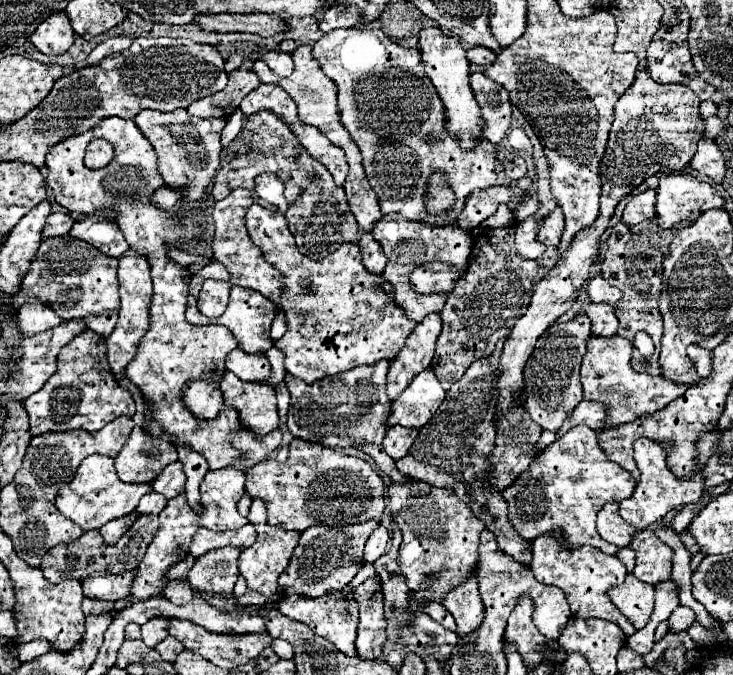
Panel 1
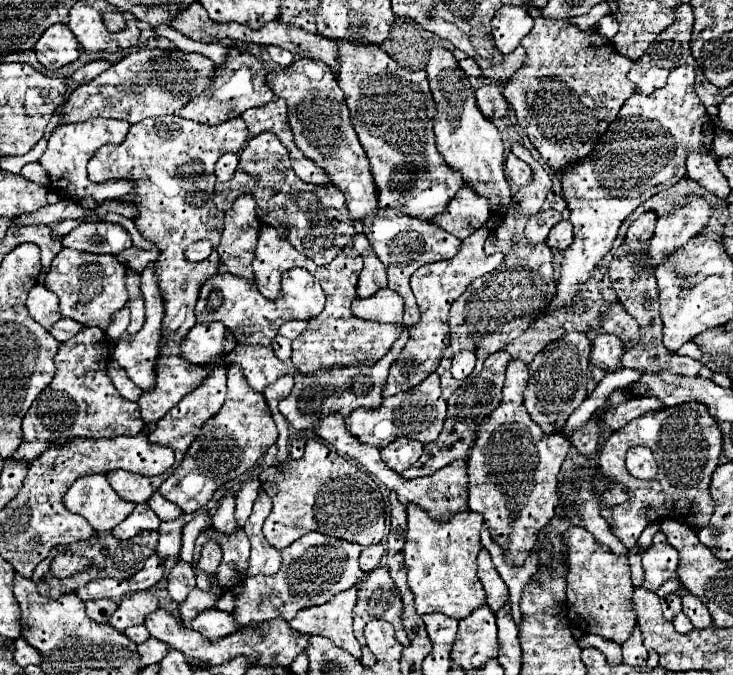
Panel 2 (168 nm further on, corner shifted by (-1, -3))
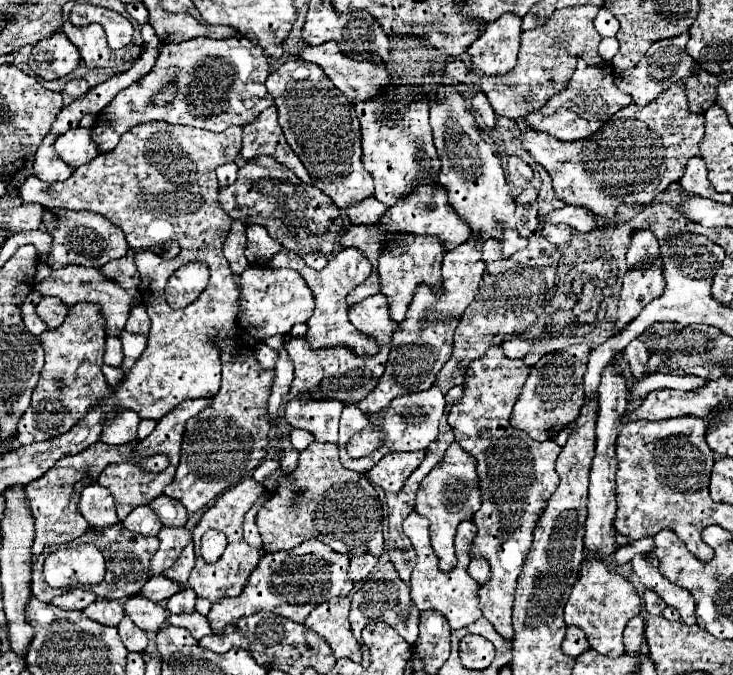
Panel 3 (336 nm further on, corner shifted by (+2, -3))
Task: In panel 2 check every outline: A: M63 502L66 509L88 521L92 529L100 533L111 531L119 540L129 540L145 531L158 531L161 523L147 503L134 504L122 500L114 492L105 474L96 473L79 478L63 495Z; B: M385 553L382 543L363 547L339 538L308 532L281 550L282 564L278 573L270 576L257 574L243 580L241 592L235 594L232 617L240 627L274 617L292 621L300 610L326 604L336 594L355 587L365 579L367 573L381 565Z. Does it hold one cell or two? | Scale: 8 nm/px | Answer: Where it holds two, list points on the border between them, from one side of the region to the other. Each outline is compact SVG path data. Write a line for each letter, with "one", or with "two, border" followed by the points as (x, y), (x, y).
A: two, border (136, 504), (130, 513), (111, 531)
B: two, border (363, 547), (358, 556), (358, 565), (365, 574)

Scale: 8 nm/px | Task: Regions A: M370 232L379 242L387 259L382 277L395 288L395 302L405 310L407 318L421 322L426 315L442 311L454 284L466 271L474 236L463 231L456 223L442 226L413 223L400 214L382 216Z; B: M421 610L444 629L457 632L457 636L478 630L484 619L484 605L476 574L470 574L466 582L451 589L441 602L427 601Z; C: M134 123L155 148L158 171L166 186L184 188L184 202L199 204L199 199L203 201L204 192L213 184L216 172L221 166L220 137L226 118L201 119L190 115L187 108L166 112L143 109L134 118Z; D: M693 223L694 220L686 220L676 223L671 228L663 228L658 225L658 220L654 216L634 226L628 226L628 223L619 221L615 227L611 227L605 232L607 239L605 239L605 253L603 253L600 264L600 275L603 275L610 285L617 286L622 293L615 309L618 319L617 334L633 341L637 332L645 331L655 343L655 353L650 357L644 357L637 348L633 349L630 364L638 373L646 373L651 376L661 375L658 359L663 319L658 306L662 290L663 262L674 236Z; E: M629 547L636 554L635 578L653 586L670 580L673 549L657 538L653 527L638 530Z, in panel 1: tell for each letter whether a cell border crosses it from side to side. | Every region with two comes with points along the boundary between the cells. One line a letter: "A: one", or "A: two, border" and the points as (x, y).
A: two, border (461, 274), (448, 263), (428, 261), (408, 275), (408, 283), (416, 292), (449, 292)
B: two, border (441, 602), (454, 619), (455, 630)
C: one
D: one
E: one

